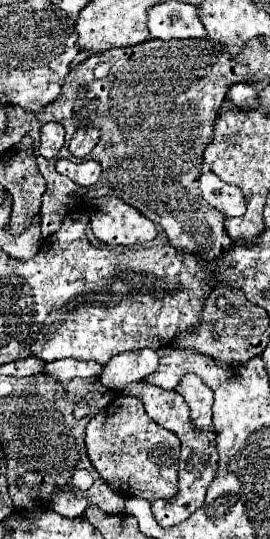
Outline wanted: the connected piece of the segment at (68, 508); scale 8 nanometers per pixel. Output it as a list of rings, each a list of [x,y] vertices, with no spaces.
[[[59,491],[55,497],[53,497],[53,505],[51,509],[65,515],[65,517],[81,517],[83,511],[87,507],[87,499],[85,497],[75,497],[71,493],[63,493]]]

